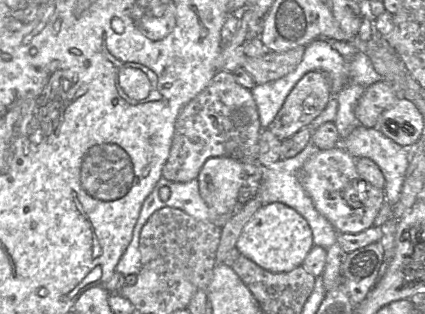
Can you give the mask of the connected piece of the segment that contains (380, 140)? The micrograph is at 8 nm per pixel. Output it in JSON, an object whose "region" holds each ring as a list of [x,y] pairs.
{"region":[[[359,124],[345,139],[340,140],[355,159],[367,157],[380,168],[385,179],[385,199],[390,205],[398,202],[409,165],[408,149],[374,128]]]}

